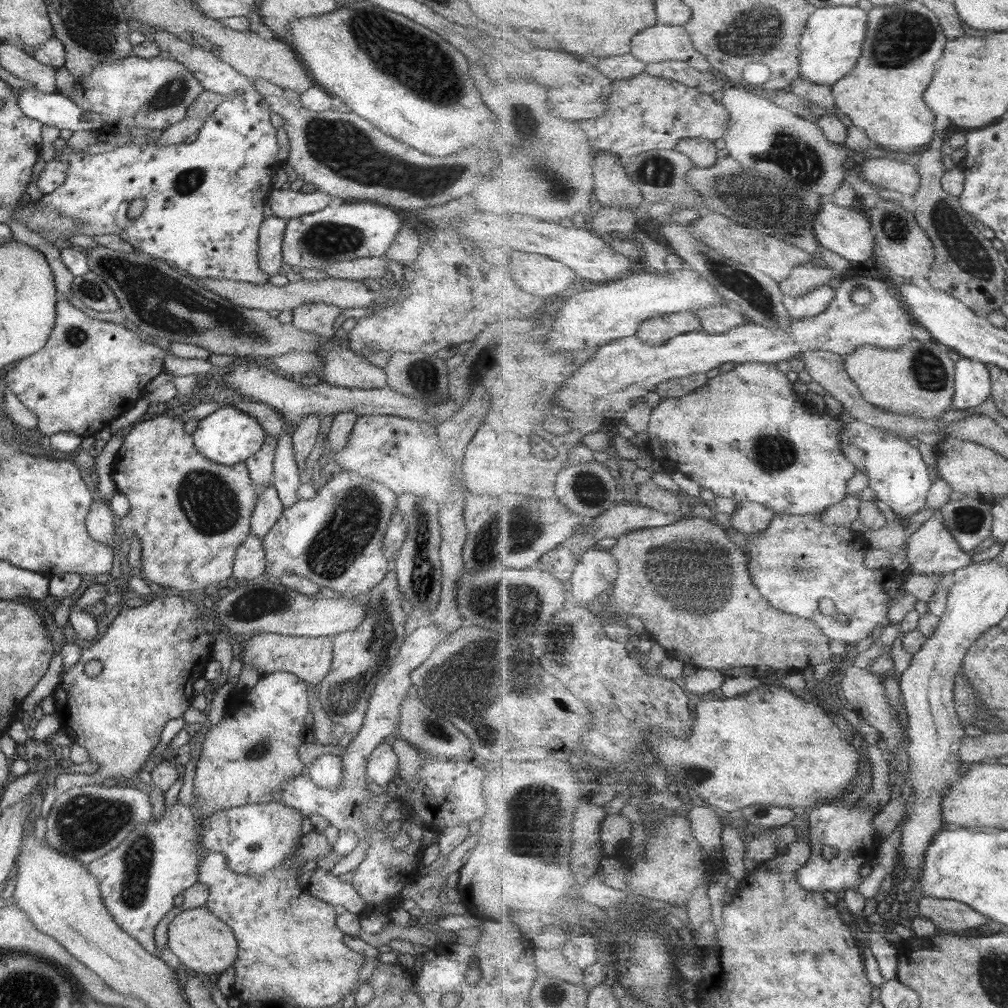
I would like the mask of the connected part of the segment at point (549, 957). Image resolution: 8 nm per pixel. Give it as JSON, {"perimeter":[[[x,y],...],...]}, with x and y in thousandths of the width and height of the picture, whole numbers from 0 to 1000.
{"perimeter":[[[533,942],[531,944],[531,956],[535,960],[535,964],[545,966],[549,970],[561,972],[570,978],[578,976],[578,963],[572,958],[564,955],[558,943],[553,942]]]}

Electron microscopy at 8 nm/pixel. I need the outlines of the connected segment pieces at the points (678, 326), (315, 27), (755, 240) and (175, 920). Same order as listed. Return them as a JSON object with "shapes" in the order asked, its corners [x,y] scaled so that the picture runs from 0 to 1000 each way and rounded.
{"shapes":[[[[686,309],[657,312],[635,321],[632,332],[645,342],[655,342],[670,332],[696,328],[696,317]]],[[[360,2],[360,10],[332,9],[325,14],[291,20],[285,28],[286,34],[275,38],[293,51],[295,58],[297,56],[296,60],[304,67],[311,83],[322,88],[329,96],[338,97],[341,103],[346,103],[348,111],[361,117],[377,132],[420,153],[445,155],[457,149],[457,145],[463,147],[491,131],[491,115],[487,115],[483,105],[477,101],[469,79],[465,77],[465,63],[461,62],[459,54],[435,34],[411,21],[380,8],[372,8],[370,16],[364,12],[364,2]]],[[[709,210],[697,213],[682,225],[685,226],[683,229],[686,229],[688,235],[714,250],[717,256],[754,268],[774,282],[782,278],[786,268],[790,267],[791,264],[805,261],[809,256],[807,252],[801,251],[800,248],[787,241],[763,234],[763,232],[757,232],[757,230],[747,228],[747,226],[741,226],[741,224]]],[[[202,899],[176,906],[166,918],[166,940],[186,962],[203,967],[219,966],[235,950],[235,935],[229,922]]]]}

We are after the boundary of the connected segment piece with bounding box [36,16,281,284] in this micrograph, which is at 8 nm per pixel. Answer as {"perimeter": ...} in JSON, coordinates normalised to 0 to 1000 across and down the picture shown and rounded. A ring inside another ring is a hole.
{"perimeter":[[[126,16],[126,26],[131,30],[139,32],[144,40],[148,40],[158,48],[160,55],[165,56],[168,59],[179,62],[194,78],[195,81],[202,87],[203,90],[207,90],[216,93],[221,99],[216,102],[212,107],[212,111],[208,116],[205,116],[203,123],[201,123],[197,130],[194,131],[195,137],[189,142],[183,142],[181,144],[170,143],[168,145],[156,145],[154,141],[144,142],[141,144],[133,144],[132,142],[125,140],[122,143],[118,143],[112,150],[102,150],[94,154],[88,154],[85,150],[71,150],[67,153],[66,159],[64,159],[67,168],[65,169],[64,179],[58,185],[53,190],[44,192],[37,198],[36,202],[40,206],[45,208],[56,208],[58,212],[63,212],[65,216],[71,216],[75,218],[77,223],[73,230],[76,233],[84,232],[84,234],[93,234],[100,232],[116,232],[120,238],[126,240],[133,246],[136,246],[138,250],[148,252],[153,256],[162,256],[166,260],[172,260],[176,265],[176,268],[189,274],[190,276],[210,276],[210,277],[227,277],[232,279],[246,280],[249,282],[261,282],[265,281],[267,275],[263,275],[263,271],[257,268],[255,264],[255,235],[256,226],[261,218],[261,206],[268,191],[272,187],[270,186],[270,174],[279,165],[279,162],[275,159],[275,140],[274,129],[268,123],[268,107],[267,104],[261,99],[261,96],[252,88],[250,79],[244,75],[237,73],[231,66],[225,63],[217,61],[211,54],[199,49],[198,47],[191,47],[180,40],[170,36],[166,32],[161,30],[153,30],[150,27],[144,27],[136,21]],[[134,196],[143,196],[144,202],[141,211],[135,216],[126,216],[126,204],[130,198]]]}

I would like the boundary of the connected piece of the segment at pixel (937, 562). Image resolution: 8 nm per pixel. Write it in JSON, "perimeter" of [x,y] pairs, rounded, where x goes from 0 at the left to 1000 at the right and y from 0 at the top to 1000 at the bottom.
{"perimeter":[[[933,509],[924,513],[900,535],[899,545],[901,565],[910,569],[941,569],[953,563],[959,563],[963,559],[963,552],[956,547],[945,528],[941,527],[938,514]]]}

